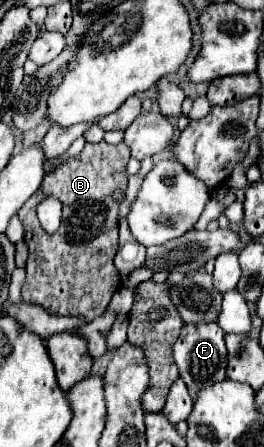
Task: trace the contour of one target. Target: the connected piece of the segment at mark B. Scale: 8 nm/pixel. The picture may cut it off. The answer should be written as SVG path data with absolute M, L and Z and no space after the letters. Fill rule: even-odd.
M105 141L101 143L85 143L83 151L69 159L65 165L61 165L57 171L49 173L41 187L35 191L35 195L29 197L29 201L21 207L19 219L25 225L25 243L29 247L29 259L27 259L27 281L23 285L23 299L29 303L39 303L43 309L47 309L53 315L79 315L87 323L95 317L103 315L113 293L121 287L121 277L115 269L115 253L117 253L117 209L119 205L113 201L113 191L121 185L127 185L125 177L125 165L129 161L129 149L127 145L109 145ZM45 197L57 197L63 203L63 223L55 233L47 233L41 229L37 219L37 205Z

